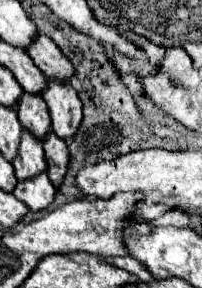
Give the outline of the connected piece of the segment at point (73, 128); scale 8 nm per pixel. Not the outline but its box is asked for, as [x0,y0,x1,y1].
[42,80,82,140]

